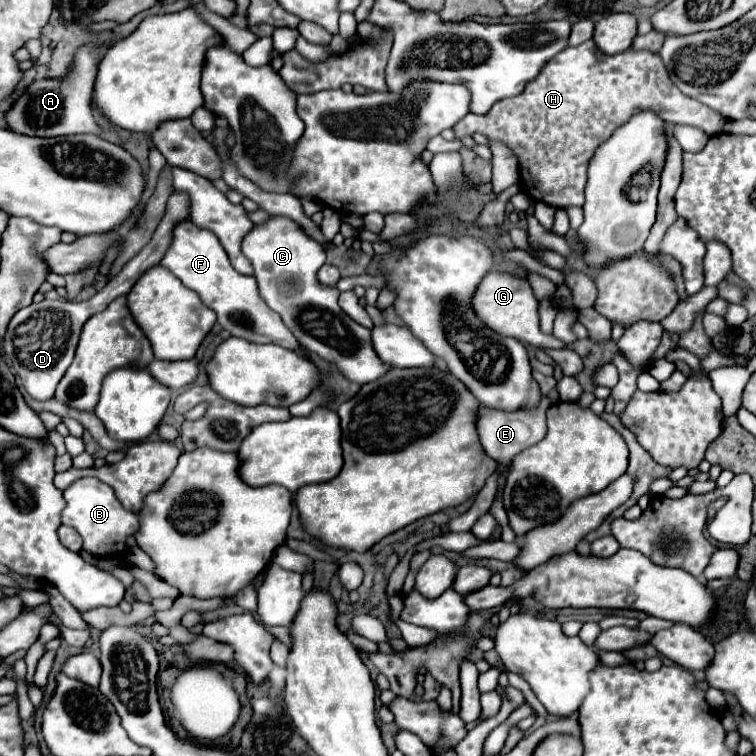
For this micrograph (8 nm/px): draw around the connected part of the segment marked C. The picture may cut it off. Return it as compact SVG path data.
M271 215L265 223L253 225L253 229L243 237L241 251L253 265L253 277L257 279L263 301L281 315L287 329L305 349L315 351L327 363L337 367L349 381L359 385L371 383L387 373L389 367L379 361L373 351L371 331L351 321L351 317L339 309L339 291L335 287L325 287L317 281L317 271L325 263L325 249L295 221Z

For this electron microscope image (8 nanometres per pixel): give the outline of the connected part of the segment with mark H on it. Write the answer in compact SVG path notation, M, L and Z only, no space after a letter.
M585 41L583 45L569 47L563 53L559 53L555 59L547 63L547 67L539 73L537 79L533 79L525 91L511 99L501 99L493 105L493 109L487 115L465 115L453 129L457 133L457 139L473 133L483 133L489 139L499 139L507 143L515 155L519 157L521 167L521 187L523 193L527 193L535 201L543 201L547 205L565 209L571 205L583 205L585 203L585 185L587 185L587 165L593 157L595 149L611 137L611 133L621 127L625 121L629 121L635 113L653 109L669 123L683 123L703 129L707 135L723 133L725 119L717 111L709 109L707 105L683 95L673 81L669 79L669 73L659 57L659 53L651 53L647 49L635 51L627 49L619 55L605 55L599 53L597 45L593 41Z

